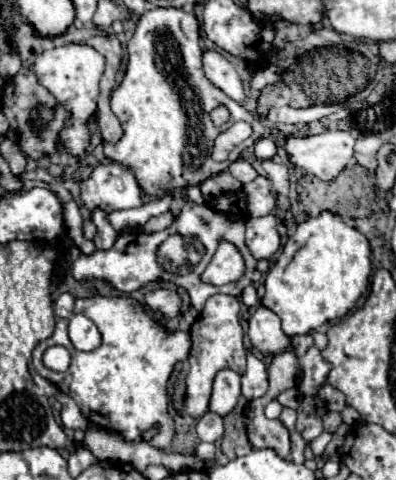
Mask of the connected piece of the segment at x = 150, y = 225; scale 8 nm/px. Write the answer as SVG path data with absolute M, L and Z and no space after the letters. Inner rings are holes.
M169 212L157 216L157 218L151 218L145 226L143 226L143 232L145 234L153 234L153 232L159 232L159 230L165 230L169 224L173 222L173 216Z

